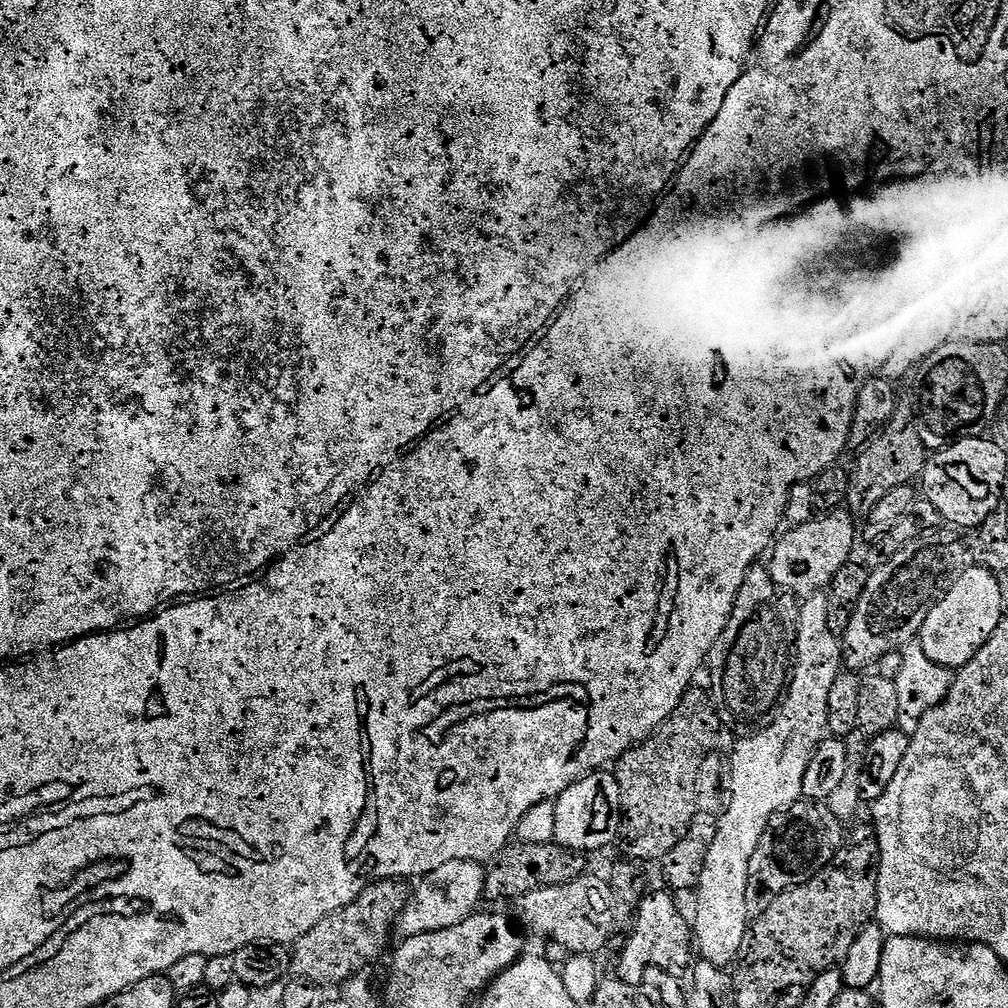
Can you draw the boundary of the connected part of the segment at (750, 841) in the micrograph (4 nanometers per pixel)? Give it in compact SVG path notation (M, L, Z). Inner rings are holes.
M835 631L828 635L828 666L824 660L824 668L820 672L812 672L812 676L804 670L802 676L796 676L796 688L792 688L792 700L788 700L788 708L784 708L784 716L776 721L776 726L769 732L765 732L751 747L744 748L736 755L736 799L732 804L731 816L726 816L723 825L714 834L714 842L706 854L706 862L702 866L700 883L694 889L696 896L696 922L693 921L693 937L699 955L710 963L721 968L729 967L726 960L720 960L720 952L728 952L731 962L743 951L750 926L748 907L746 906L746 886L750 874L750 858L754 858L754 850L758 850L758 842L770 822L780 812L787 808L793 808L801 803L804 791L802 790L802 778L806 778L806 766L810 766L810 758L814 758L814 750L828 732L828 707L832 704L832 687L836 679L842 673L842 640ZM802 740L810 740L809 744L802 744Z

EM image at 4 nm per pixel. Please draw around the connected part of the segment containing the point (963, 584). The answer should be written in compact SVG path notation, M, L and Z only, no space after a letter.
M976 567L962 574L950 594L942 598L944 604L920 627L918 642L922 650L926 650L926 658L930 658L930 662L959 670L970 662L970 658L974 658L974 654L978 654L980 647L992 637L1006 616L1000 582L1001 577L986 567Z

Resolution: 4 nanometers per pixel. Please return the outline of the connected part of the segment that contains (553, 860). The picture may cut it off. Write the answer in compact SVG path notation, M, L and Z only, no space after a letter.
M555 842L548 844L516 844L509 843L508 847L501 851L494 863L487 869L489 885L487 895L501 896L504 900L519 901L531 892L537 892L540 888L553 888L574 882L580 876L585 875L585 861L578 853L571 853L568 848Z

